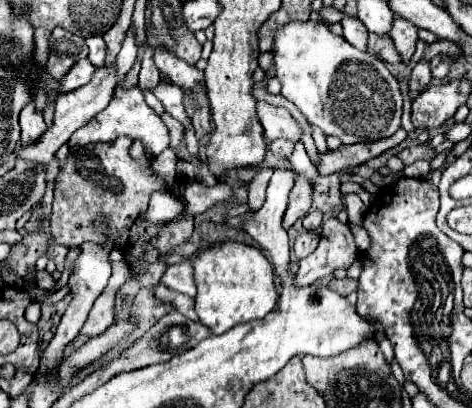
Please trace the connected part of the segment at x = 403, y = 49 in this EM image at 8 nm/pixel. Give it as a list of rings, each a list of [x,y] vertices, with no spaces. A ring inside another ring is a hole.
[[[395,18],[393,20],[393,28],[391,28],[391,38],[395,40],[395,46],[403,58],[403,64],[407,66],[411,56],[415,54],[415,44],[419,40],[419,28],[415,28],[415,24],[411,24],[409,20],[403,18]]]

